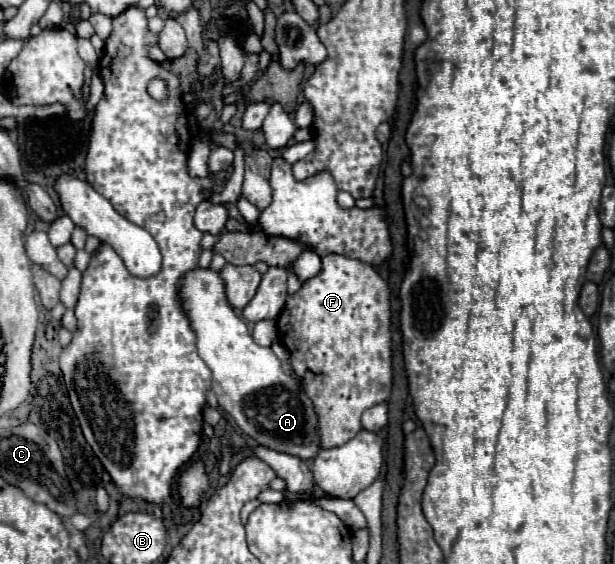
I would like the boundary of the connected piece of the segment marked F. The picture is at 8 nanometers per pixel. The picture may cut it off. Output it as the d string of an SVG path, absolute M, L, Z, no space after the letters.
M327 255L327 257L323 257L323 271L317 277L305 281L295 295L287 297L287 305L281 313L281 317L277 319L279 339L283 341L287 351L291 353L291 363L293 363L297 379L301 381L303 391L313 401L313 407L315 407L315 413L317 413L317 431L319 431L321 449L339 447L339 445L347 443L349 439L353 439L361 431L361 413L365 409L369 409L373 405L379 405L379 403L385 403L389 399L389 393L391 393L391 331L389 331L389 325L391 325L391 305L389 305L387 281L375 271L375 267L371 267L371 265L367 265L359 259L345 257L345 255Z

